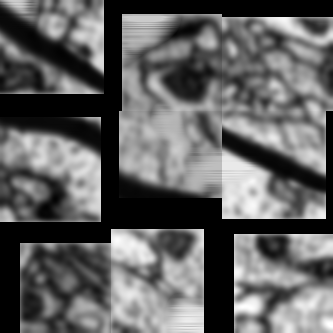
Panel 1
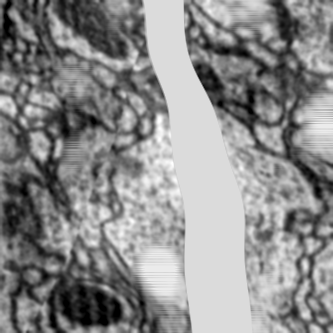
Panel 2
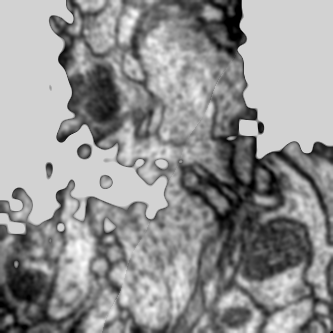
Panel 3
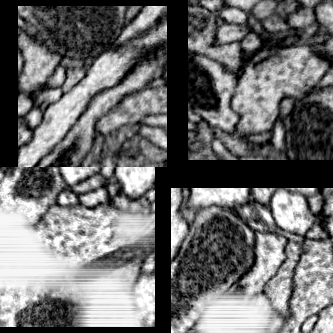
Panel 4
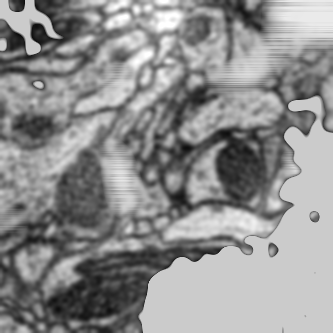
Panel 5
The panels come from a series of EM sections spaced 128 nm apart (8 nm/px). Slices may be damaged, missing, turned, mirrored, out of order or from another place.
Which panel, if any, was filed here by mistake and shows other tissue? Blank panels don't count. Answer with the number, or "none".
none

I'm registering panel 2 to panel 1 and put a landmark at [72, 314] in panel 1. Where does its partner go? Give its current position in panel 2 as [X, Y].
[236, 89]

